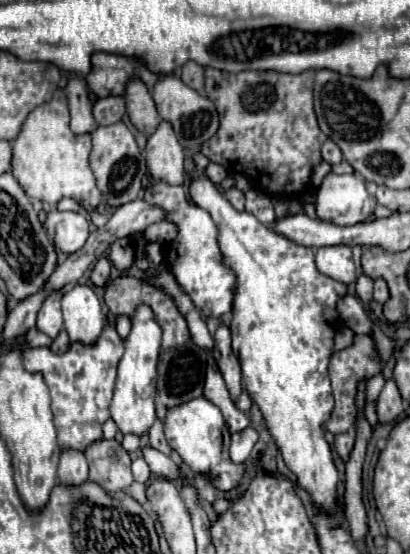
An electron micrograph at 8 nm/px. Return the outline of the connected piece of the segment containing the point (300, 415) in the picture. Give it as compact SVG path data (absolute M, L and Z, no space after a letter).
M204 169L198 171L190 181L190 197L200 209L212 215L218 227L218 245L224 265L236 275L230 331L232 349L242 367L244 389L260 407L268 429L282 451L286 467L298 477L298 483L308 491L316 507L332 511L338 497L338 471L332 461L330 445L324 439L322 423L328 419L334 407L328 379L328 359L332 355L332 339L336 331L336 301L346 295L346 285L326 277L316 269L314 249L298 245L276 233L272 227L262 225L252 213L236 211L228 199L224 199L220 187L208 179Z

